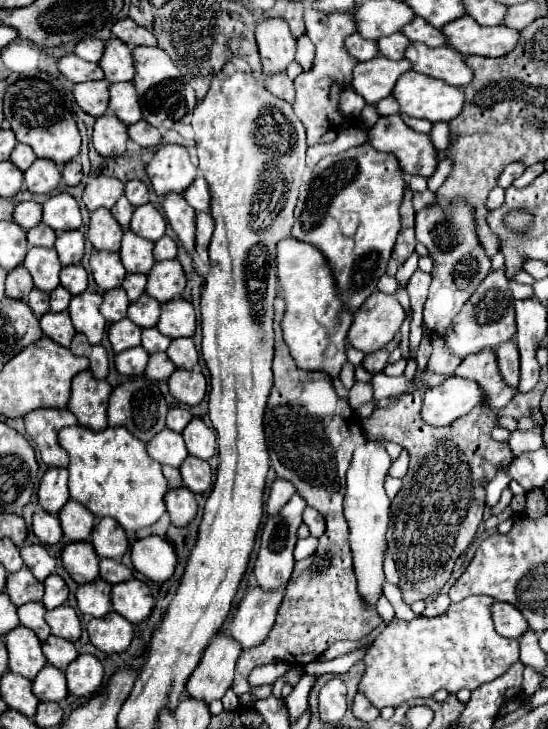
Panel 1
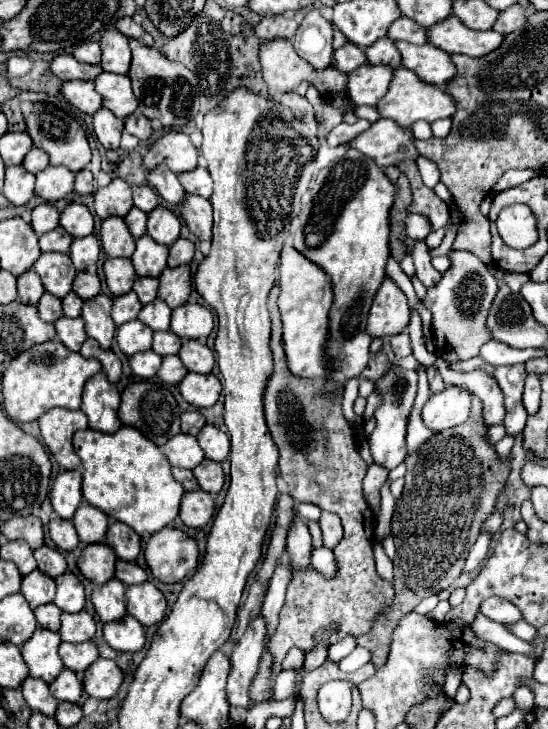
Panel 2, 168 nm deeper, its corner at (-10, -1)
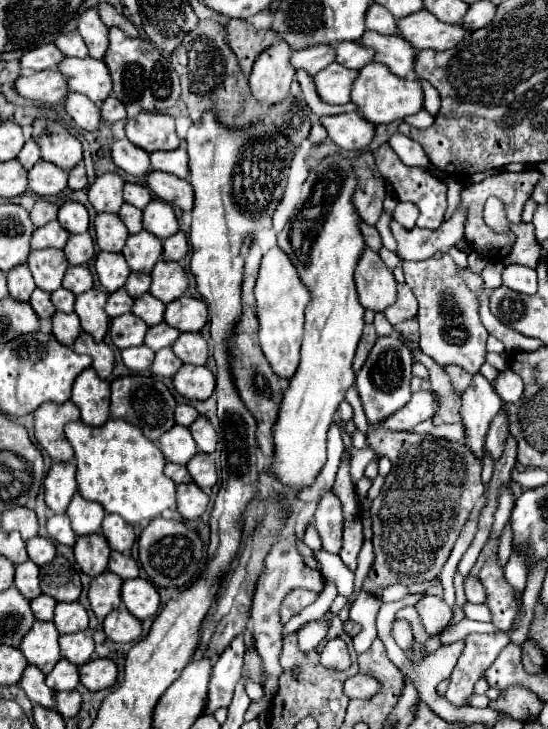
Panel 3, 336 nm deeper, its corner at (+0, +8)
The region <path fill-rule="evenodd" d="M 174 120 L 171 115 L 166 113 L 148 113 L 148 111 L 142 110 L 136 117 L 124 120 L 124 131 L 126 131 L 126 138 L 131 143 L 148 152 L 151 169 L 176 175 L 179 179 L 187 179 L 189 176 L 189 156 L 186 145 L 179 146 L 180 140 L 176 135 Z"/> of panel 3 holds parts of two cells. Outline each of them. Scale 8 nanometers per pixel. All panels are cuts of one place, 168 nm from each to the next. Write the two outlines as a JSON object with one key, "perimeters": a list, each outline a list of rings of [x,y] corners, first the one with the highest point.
{"perimeters":[[[[142,110],[136,117],[124,120],[126,138],[148,154],[153,151],[172,151],[180,143],[174,120],[166,113]]],[[[186,145],[172,151],[153,151],[149,156],[151,169],[176,175],[179,179],[187,179],[189,176],[189,156]]]]}

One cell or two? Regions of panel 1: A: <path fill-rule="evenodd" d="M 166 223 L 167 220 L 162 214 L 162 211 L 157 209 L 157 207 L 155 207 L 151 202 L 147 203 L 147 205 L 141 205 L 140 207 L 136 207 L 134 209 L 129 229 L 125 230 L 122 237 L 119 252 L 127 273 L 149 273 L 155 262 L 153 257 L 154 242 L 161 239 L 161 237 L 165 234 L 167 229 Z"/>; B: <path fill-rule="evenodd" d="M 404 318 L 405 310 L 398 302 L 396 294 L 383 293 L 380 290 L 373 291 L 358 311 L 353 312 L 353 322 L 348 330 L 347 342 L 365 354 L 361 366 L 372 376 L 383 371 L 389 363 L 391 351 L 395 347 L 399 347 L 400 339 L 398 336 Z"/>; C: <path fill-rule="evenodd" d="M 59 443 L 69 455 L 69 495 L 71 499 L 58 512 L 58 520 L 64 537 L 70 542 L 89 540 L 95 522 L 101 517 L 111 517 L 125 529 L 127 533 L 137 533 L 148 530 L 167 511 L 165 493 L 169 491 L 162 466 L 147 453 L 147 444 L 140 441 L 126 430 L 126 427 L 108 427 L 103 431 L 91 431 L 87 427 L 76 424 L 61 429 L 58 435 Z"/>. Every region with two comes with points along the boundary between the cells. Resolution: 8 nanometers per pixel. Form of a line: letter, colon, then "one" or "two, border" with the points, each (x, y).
A: two, border (129, 230), (141, 236), (153, 242)
B: two, border (397, 337), (394, 337), (381, 348), (365, 354)
C: two, border (71, 498), (77, 500), (98, 518)

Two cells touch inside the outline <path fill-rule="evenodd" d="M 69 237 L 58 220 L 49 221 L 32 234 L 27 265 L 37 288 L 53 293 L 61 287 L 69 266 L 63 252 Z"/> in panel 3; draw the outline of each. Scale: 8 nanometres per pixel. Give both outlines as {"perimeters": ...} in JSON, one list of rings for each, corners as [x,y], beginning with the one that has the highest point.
{"perimeters":[[[[58,220],[49,221],[43,227],[36,228],[32,234],[31,250],[61,249],[63,250],[70,234]]],[[[51,248],[31,250],[27,265],[37,288],[53,293],[61,287],[69,263],[63,250]]]]}

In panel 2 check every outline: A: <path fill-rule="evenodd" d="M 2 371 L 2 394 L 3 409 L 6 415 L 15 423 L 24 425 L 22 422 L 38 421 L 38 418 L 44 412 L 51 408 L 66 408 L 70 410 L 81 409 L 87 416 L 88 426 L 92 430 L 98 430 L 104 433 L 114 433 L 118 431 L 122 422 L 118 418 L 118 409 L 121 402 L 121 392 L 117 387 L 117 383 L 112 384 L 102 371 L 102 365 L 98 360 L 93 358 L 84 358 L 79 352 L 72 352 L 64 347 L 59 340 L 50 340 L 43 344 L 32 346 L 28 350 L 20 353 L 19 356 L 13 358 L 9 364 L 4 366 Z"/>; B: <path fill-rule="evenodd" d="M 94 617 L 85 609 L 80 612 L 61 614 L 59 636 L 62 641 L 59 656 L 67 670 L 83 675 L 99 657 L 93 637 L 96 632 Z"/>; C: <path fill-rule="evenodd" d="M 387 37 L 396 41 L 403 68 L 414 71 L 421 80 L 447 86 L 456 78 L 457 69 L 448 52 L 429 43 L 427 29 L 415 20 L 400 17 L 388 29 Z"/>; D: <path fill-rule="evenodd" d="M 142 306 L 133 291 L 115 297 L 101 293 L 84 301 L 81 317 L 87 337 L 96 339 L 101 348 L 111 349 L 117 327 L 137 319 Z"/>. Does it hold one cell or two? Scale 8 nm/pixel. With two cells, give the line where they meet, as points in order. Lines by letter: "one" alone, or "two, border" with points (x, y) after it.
A: two, border (101, 371), (98, 371), (85, 383), (81, 396), (81, 408)
B: two, border (92, 640), (77, 642), (63, 642)
C: two, border (396, 41), (404, 40), (414, 44), (428, 43)
D: two, border (113, 297), (110, 315), (116, 327)

